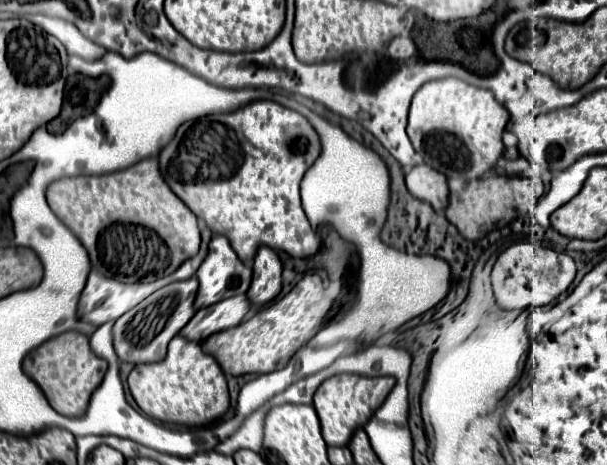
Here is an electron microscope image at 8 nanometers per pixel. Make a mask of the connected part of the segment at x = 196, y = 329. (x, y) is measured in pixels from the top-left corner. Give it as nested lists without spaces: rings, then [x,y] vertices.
[[[235,295],[229,299],[223,299],[211,307],[199,309],[193,319],[181,329],[179,335],[183,335],[189,341],[205,341],[209,335],[231,329],[239,325],[249,311],[249,299],[245,295]]]

